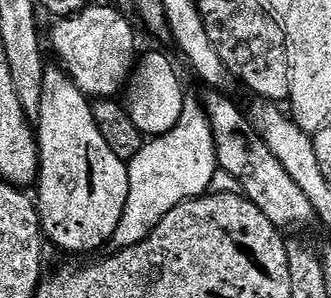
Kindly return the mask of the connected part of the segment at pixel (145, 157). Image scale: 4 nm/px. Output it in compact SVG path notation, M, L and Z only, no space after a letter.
M185 98L184 112L178 117L178 125L164 135L149 138L144 147L134 158L127 160L130 177L130 193L126 201L126 209L122 213L122 221L118 221L118 229L114 233L111 246L119 249L138 245L150 234L178 205L187 199L199 199L209 190L212 178L217 175L215 194L239 192L238 181L223 173L218 174L214 137L210 133L210 121L204 112L203 102L199 98Z

